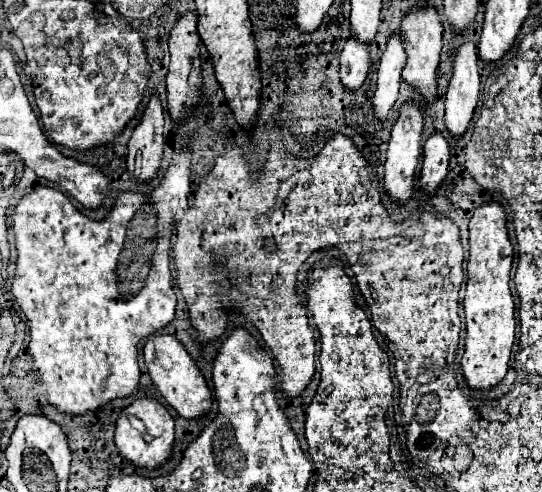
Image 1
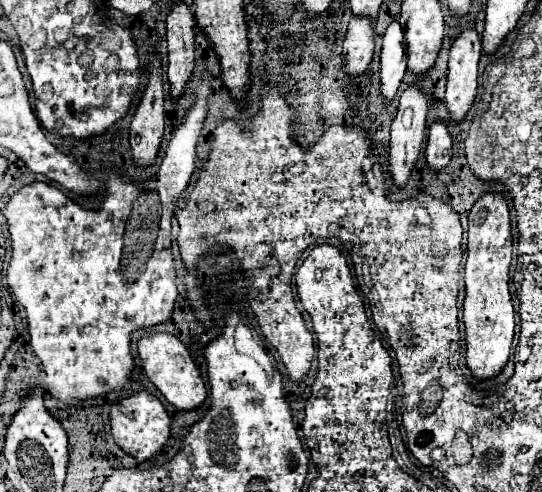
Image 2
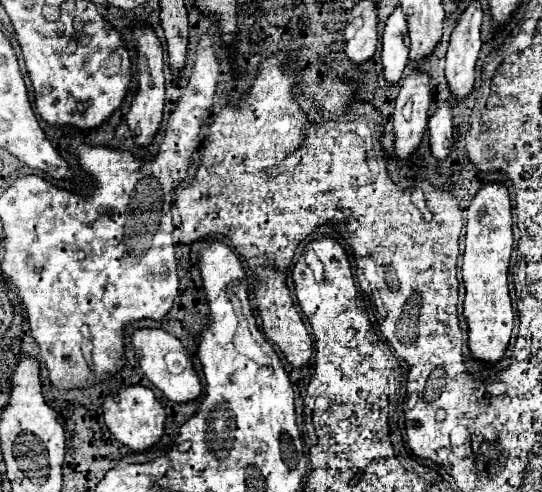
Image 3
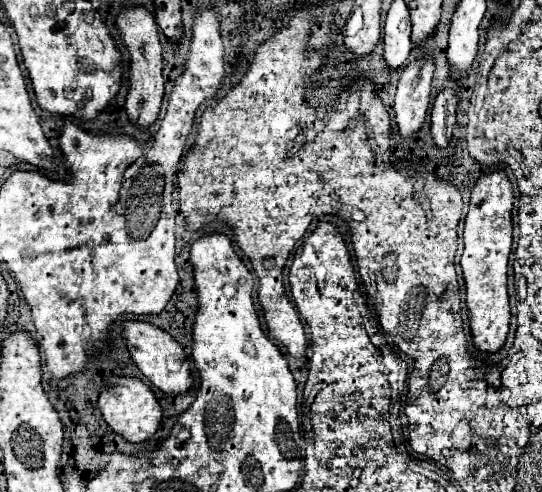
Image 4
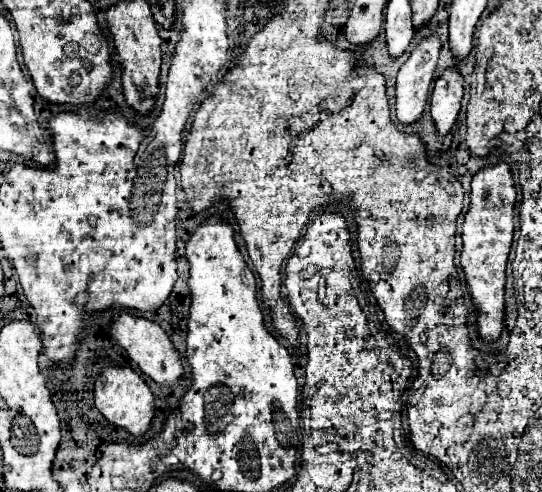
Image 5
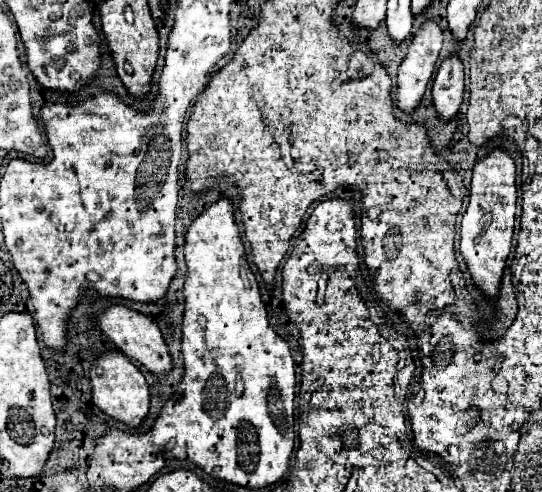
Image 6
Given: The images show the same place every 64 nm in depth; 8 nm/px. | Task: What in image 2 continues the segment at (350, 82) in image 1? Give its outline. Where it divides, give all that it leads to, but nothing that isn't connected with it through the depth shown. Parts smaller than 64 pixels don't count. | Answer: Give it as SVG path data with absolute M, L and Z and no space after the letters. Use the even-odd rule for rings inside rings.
M356 16L350 20L348 34L344 38L344 50L342 50L342 62L346 76L354 78L364 74L368 64L374 56L374 24L368 24L368 20L356 20Z

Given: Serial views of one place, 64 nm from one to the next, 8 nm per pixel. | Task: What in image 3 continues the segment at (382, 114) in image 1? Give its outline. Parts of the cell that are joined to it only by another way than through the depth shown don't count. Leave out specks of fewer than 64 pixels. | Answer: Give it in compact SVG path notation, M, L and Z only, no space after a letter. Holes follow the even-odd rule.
M396 8L386 22L382 36L382 70L390 86L398 84L408 62L408 26L402 8Z

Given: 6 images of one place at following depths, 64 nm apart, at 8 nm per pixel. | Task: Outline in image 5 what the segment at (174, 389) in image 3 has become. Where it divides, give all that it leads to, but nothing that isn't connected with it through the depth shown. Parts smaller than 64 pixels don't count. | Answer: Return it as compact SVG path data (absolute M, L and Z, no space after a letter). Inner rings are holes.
M120 314L110 328L110 334L118 340L118 344L128 352L130 360L134 360L138 364L138 368L150 376L154 382L162 384L162 386L176 386L182 378L184 378L184 368L182 368L182 360L178 350L174 348L172 340L168 338L168 334L154 322L140 318L140 316L132 316L132 314Z

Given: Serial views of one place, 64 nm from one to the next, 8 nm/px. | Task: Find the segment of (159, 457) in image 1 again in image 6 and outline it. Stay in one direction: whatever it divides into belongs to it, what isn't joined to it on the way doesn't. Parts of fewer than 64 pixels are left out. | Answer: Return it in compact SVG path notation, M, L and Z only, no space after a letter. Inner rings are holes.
M104 352L90 370L92 382L92 400L94 404L108 414L112 420L124 422L130 428L138 428L150 410L150 390L142 372L122 354L122 352Z

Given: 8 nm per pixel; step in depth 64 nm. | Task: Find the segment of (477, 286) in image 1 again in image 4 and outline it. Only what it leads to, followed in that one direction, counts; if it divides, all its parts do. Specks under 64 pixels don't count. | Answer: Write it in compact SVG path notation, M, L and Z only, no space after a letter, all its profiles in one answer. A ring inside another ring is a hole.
M504 172L484 174L472 188L470 208L464 220L464 254L460 266L466 282L472 344L488 354L496 354L504 346L512 318L506 290L508 258L512 250L512 200L512 184Z

